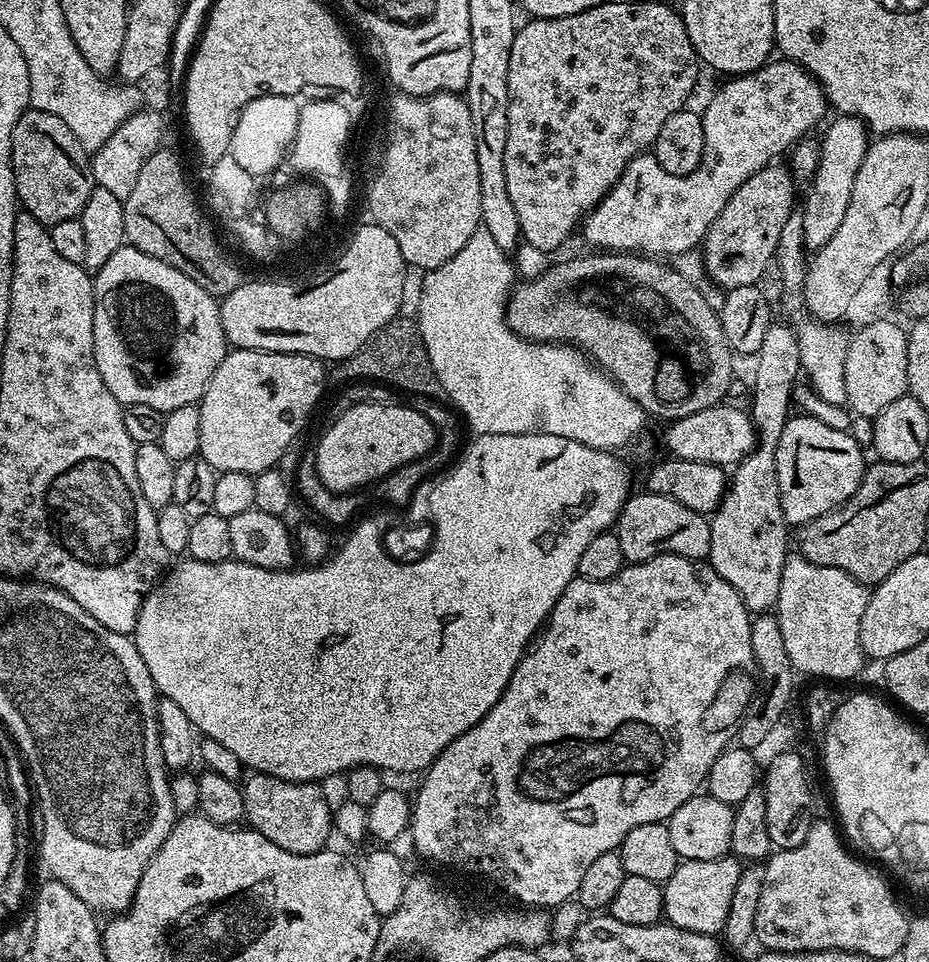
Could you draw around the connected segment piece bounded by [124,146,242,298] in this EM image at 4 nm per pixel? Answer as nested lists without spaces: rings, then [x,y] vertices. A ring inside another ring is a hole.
[[[161,146],[150,154],[138,172],[133,190],[124,199],[124,239],[131,247],[182,270],[186,278],[194,278],[211,296],[230,295],[242,282],[240,268],[224,253],[214,229],[208,225],[205,209],[196,201],[184,164],[176,152]]]

